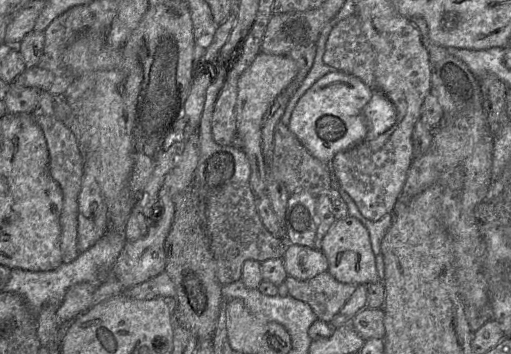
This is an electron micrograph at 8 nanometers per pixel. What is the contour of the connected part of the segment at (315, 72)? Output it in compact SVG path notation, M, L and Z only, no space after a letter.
M333 20L327 24L323 30L321 31L321 34L318 38L318 43L315 43L316 47L316 54L314 58L314 63L308 72L307 76L304 78L304 80L300 83L294 94L290 97L289 102L287 103L287 106L285 108L285 111L280 119L280 121L288 126L291 118L292 111L295 108L296 103L300 99L300 97L322 76L327 74L328 72L331 72L333 69L332 67L326 65L323 61L323 55L325 52L325 44L327 41L327 38L329 36L329 33L331 31L331 28L333 27Z

